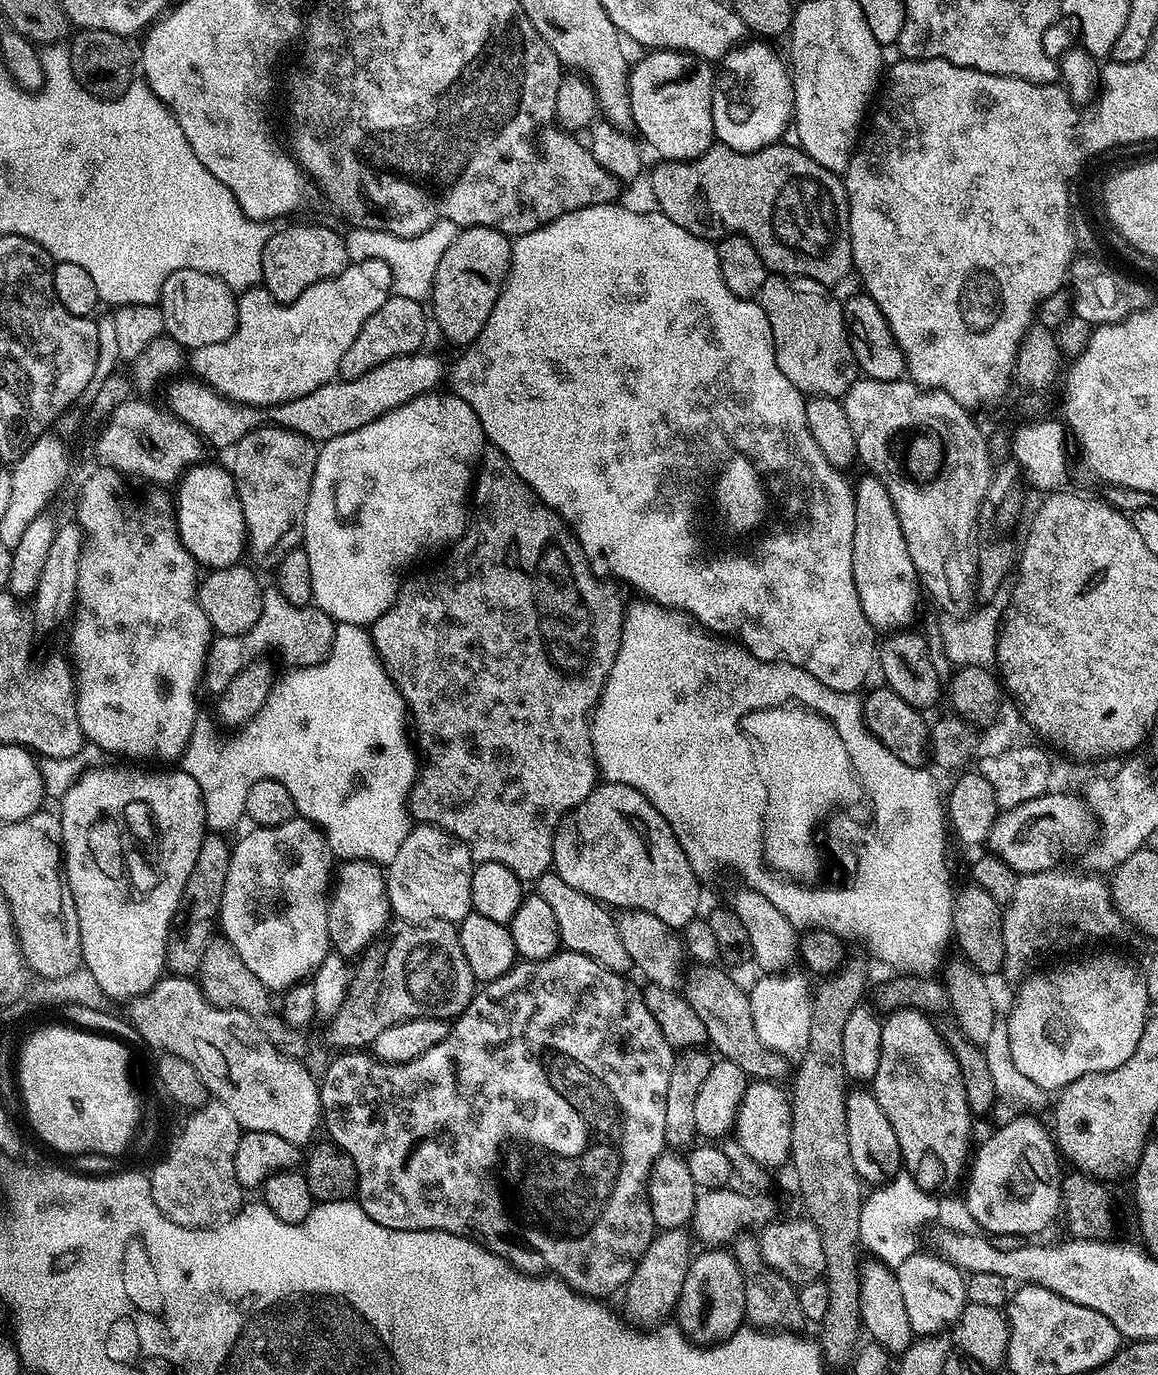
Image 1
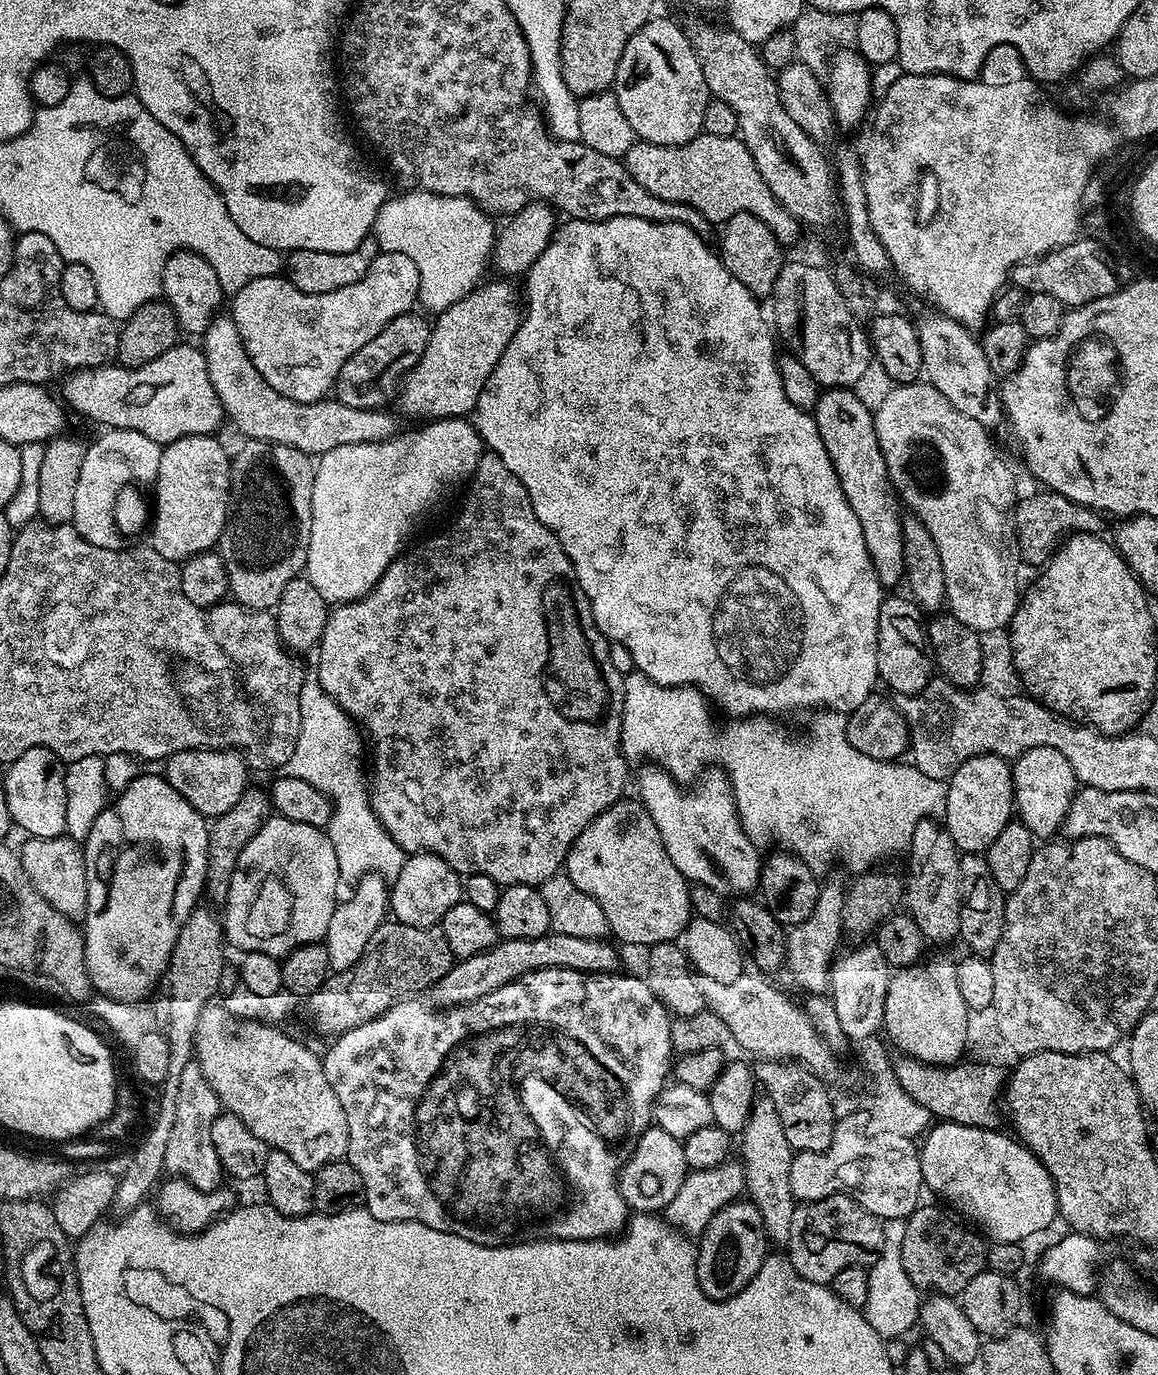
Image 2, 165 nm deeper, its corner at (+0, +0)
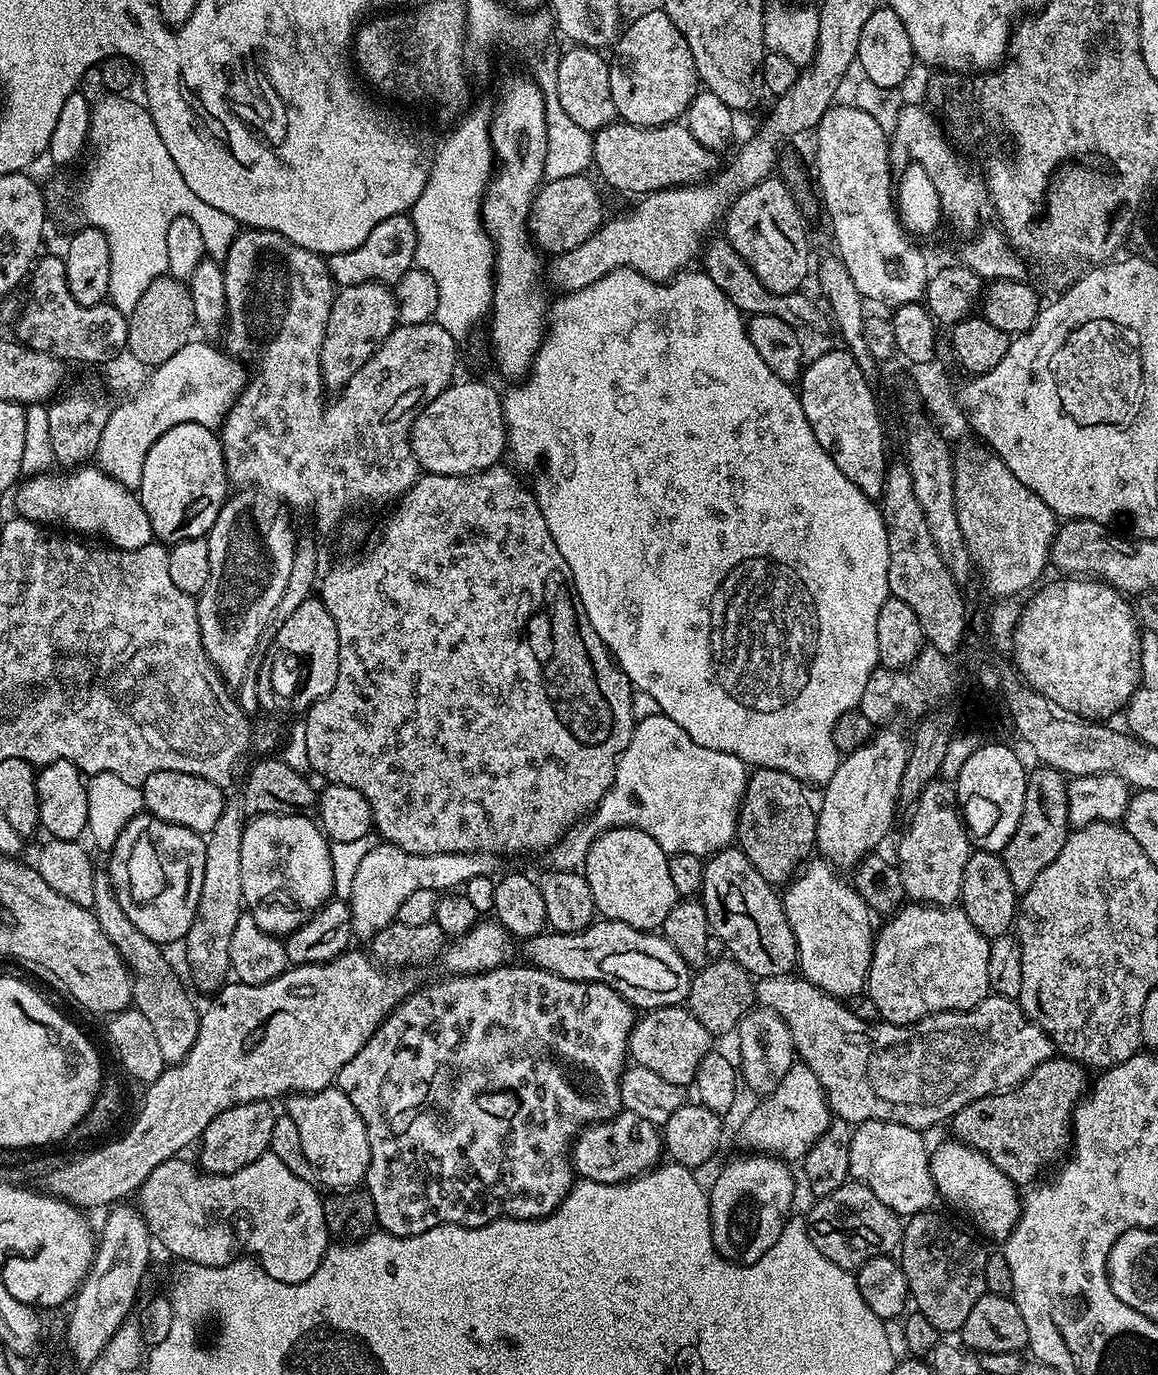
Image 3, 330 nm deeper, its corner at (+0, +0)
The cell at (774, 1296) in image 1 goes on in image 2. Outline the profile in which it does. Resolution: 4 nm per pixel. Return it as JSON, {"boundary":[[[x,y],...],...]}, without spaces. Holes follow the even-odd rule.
{"boundary":[[[757,1095],[756,1101],[752,1103],[742,1139],[744,1141],[741,1144],[739,1141],[738,1152],[741,1152],[739,1155],[744,1165],[744,1187],[747,1199],[751,1200],[752,1205],[762,1214],[764,1231],[767,1232],[769,1241],[773,1245],[787,1245],[792,1215],[798,1207],[798,1202],[793,1198],[790,1190],[790,1162],[794,1150],[790,1142],[786,1142],[786,1130],[782,1130],[774,1102],[768,1095]]]}

